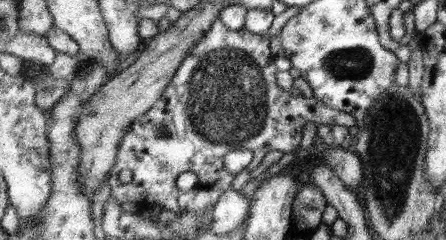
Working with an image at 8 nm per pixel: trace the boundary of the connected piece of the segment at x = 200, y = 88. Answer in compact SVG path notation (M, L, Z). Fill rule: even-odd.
M219 19L206 32L202 40L198 40L193 50L189 51L189 62L184 63L176 71L172 82L164 90L163 96L143 117L133 121L127 134L121 139L116 164L106 178L109 181L111 194L119 204L131 202L140 204L147 202L149 206L159 205L178 215L184 212L211 212L221 195L232 186L235 173L225 164L225 157L235 149L251 152L251 160L246 166L251 172L259 166L263 157L271 150L283 153L293 152L301 142L303 126L307 122L320 124L339 124L350 128L356 124L356 118L342 110L327 106L317 97L306 98L302 94L291 96L290 92L281 90L275 84L277 68L273 66L273 54L269 50L269 36L255 34L245 28L229 30ZM158 128L168 131L167 135L159 135ZM122 170L133 172L129 183L121 183L118 174ZM181 172L195 172L198 182L190 193L183 194L177 187L177 176Z

